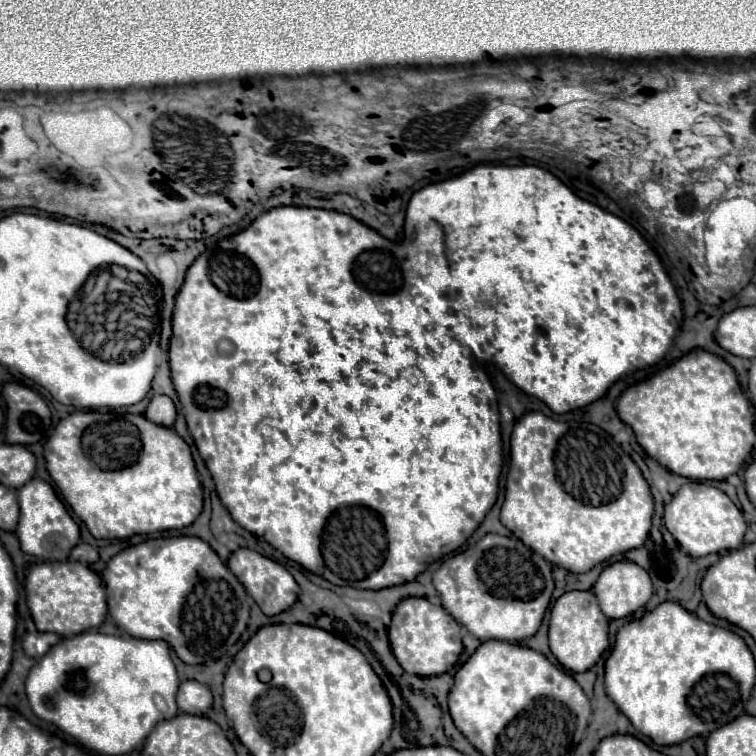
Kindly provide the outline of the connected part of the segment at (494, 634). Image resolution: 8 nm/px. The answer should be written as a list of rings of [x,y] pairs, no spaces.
[[[487,534],[483,536],[475,546],[467,548],[465,552],[459,552],[451,558],[447,558],[439,570],[433,574],[433,586],[437,588],[441,596],[443,608],[459,622],[463,624],[473,636],[477,636],[481,642],[485,640],[505,640],[505,642],[523,642],[527,638],[533,638],[545,618],[545,612],[549,608],[555,582],[553,582],[553,566],[539,554],[535,554],[531,548],[527,548],[521,540],[515,536],[499,536],[499,534]]]

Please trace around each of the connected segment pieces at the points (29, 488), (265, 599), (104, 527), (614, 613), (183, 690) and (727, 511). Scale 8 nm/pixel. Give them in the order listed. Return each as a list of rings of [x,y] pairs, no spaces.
[[[33,478],[31,482],[27,482],[27,486],[21,486],[17,490],[17,500],[19,500],[21,516],[15,534],[19,538],[21,552],[43,560],[65,562],[71,550],[81,542],[81,532],[75,520],[71,518],[71,514],[67,512],[65,504],[55,494],[53,486],[41,478]]]
[[[239,548],[231,554],[229,562],[227,562],[229,570],[239,578],[239,582],[245,586],[245,590],[249,592],[249,596],[259,604],[259,608],[263,610],[265,616],[275,616],[285,612],[287,608],[291,608],[297,602],[299,596],[299,586],[293,580],[293,576],[277,562],[261,556],[259,552],[251,550],[251,548]]]
[[[95,410],[73,412],[55,426],[51,438],[45,444],[45,460],[47,460],[47,470],[53,478],[53,482],[57,484],[57,488],[61,490],[63,498],[69,502],[73,512],[87,524],[89,532],[95,538],[107,538],[109,540],[109,538],[129,538],[133,534],[153,534],[153,532],[163,532],[163,530],[179,530],[179,528],[185,528],[185,526],[193,524],[195,518],[203,510],[203,490],[201,490],[201,482],[199,482],[197,468],[195,468],[189,446],[185,444],[185,440],[181,436],[177,436],[175,430],[153,424],[145,416],[123,414],[123,412],[95,412]]]
[[[615,562],[607,566],[593,586],[603,614],[609,620],[625,618],[643,608],[653,596],[649,574],[635,562]]]
[[[185,680],[179,686],[177,692],[177,706],[185,714],[195,714],[195,716],[205,716],[213,704],[211,690],[195,680]]]
[[[689,482],[679,488],[673,500],[665,506],[665,528],[673,534],[683,552],[693,558],[709,556],[721,550],[735,550],[741,546],[747,524],[739,508],[729,500],[729,496],[709,484]]]

